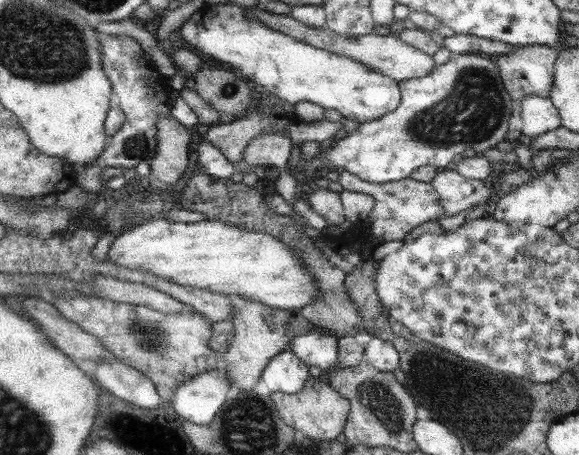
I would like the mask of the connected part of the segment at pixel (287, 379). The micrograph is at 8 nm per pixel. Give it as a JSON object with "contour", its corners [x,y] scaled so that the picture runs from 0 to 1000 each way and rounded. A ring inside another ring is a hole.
{"contour":[[[494,769],[465,791],[451,840],[468,862],[509,868],[523,857],[534,829],[534,804],[527,793]]]}

